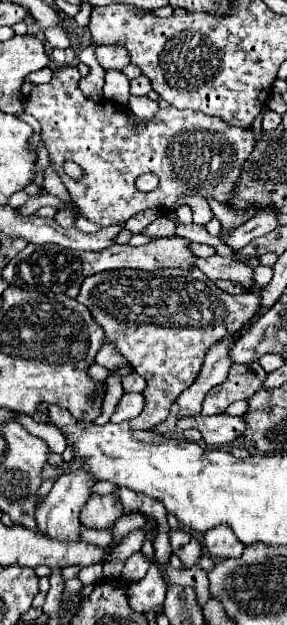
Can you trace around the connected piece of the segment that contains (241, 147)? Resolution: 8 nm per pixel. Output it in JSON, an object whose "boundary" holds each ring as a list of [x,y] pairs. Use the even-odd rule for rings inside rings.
{"boundary":[[[77,65],[55,67],[51,81],[45,85],[35,85],[25,105],[27,113],[41,123],[43,139],[49,149],[53,169],[67,187],[71,201],[79,207],[83,217],[101,227],[123,225],[129,217],[145,209],[159,209],[163,213],[171,213],[179,207],[177,201],[183,195],[201,195],[205,199],[211,197],[217,199],[219,203],[229,203],[229,199],[233,197],[233,187],[241,177],[243,163],[247,161],[255,145],[251,129],[231,127],[225,125],[225,121],[221,121],[219,117],[209,117],[205,113],[197,113],[191,109],[181,111],[167,107],[159,109],[159,113],[153,119],[139,119],[131,111],[125,111],[125,107],[113,101],[101,99],[95,103],[93,99],[85,97],[79,89]],[[63,161],[75,161],[85,171],[83,181],[69,179],[69,175],[63,173]],[[143,173],[155,173],[161,179],[159,187],[153,189],[151,193],[135,189],[135,179]]]}

